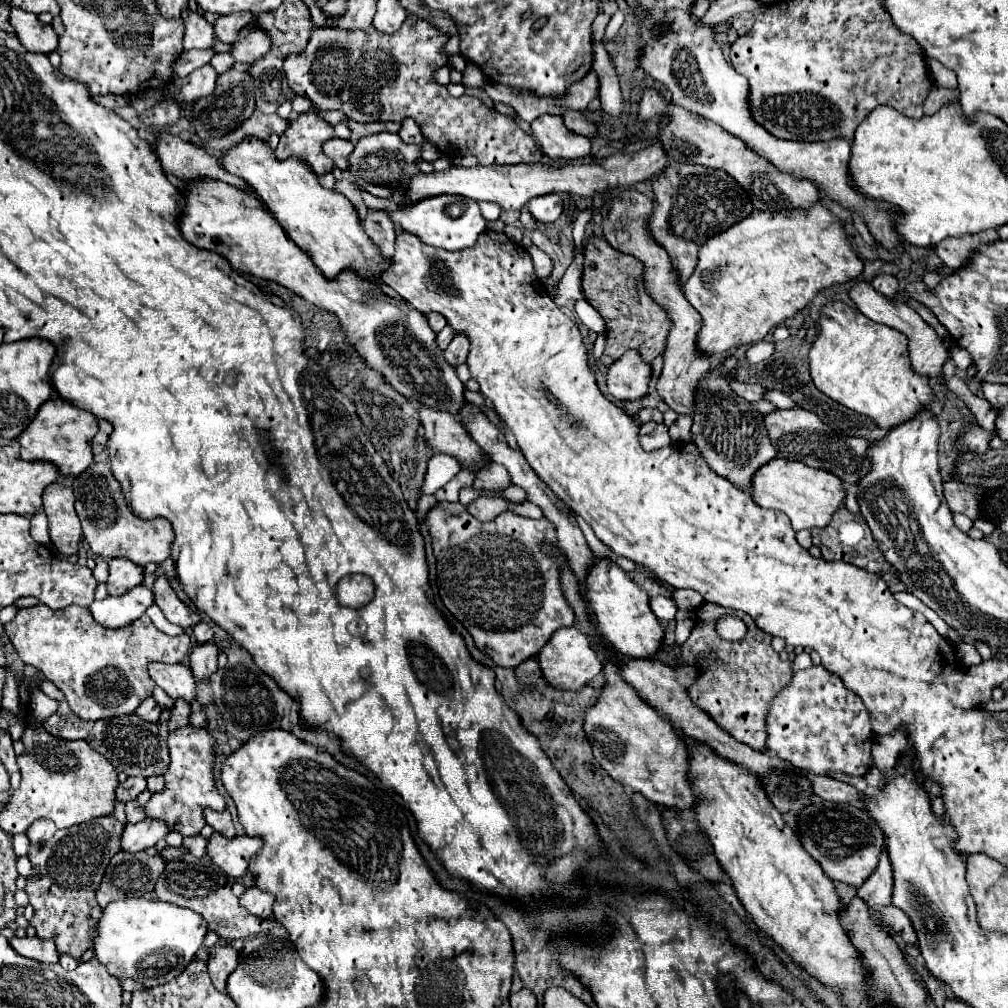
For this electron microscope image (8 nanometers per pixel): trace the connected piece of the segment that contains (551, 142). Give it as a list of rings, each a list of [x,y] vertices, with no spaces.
[[[543,114],[531,122],[533,138],[539,142],[541,150],[551,160],[577,160],[591,154],[591,142],[585,136],[579,136],[563,124],[561,116]]]

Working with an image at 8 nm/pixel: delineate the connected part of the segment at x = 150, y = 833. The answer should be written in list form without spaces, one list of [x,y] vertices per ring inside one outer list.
[[[145,818],[137,824],[127,824],[123,830],[121,846],[125,852],[139,852],[147,850],[149,846],[155,846],[161,838],[165,838],[169,832],[167,824],[155,818]]]

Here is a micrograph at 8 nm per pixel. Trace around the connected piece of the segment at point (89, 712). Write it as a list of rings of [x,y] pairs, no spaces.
[[[37,604],[31,608],[23,608],[17,612],[15,620],[5,624],[5,630],[13,642],[13,646],[19,652],[19,658],[25,664],[35,666],[37,670],[43,672],[47,680],[51,680],[65,696],[71,706],[71,710],[81,718],[81,720],[101,720],[101,718],[115,718],[115,716],[125,716],[133,714],[137,706],[153,696],[155,682],[147,672],[149,662],[183,662],[185,656],[189,654],[191,640],[187,634],[179,636],[167,636],[161,630],[155,628],[155,624],[149,620],[149,616],[143,616],[135,620],[133,624],[125,628],[103,628],[97,624],[89,612],[89,608],[71,604],[61,610],[51,610],[45,604]]]

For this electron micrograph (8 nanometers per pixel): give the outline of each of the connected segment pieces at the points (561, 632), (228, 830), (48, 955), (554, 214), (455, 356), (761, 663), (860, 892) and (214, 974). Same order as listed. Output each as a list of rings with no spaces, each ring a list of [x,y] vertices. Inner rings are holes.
[[[575,626],[559,628],[551,636],[551,640],[541,648],[541,652],[537,654],[537,660],[541,664],[545,680],[551,686],[563,688],[563,690],[579,690],[579,688],[583,688],[589,680],[593,680],[603,670],[603,660],[591,648],[589,638],[581,630],[577,630]]]
[[[207,808],[204,810],[204,816],[207,824],[211,824],[216,832],[227,836],[227,838],[235,838],[237,836],[231,814],[228,810],[218,812]]]
[[[25,936],[25,938],[13,938],[11,946],[17,953],[37,960],[37,962],[43,962],[43,964],[59,962],[59,952],[55,950],[55,944],[51,940],[42,940],[37,936]]]
[[[549,194],[549,196],[541,196],[541,198],[533,198],[529,204],[527,204],[529,212],[533,214],[533,218],[537,222],[555,222],[561,212],[563,212],[563,198],[561,194]]]
[[[457,334],[453,338],[453,342],[449,344],[449,348],[445,350],[445,360],[451,364],[451,366],[459,366],[467,360],[467,354],[469,354],[469,342],[465,340],[465,336]]]
[[[709,602],[697,608],[697,624],[687,642],[681,646],[681,660],[685,660],[687,664],[695,664],[701,672],[697,684],[693,684],[691,700],[697,706],[701,706],[735,740],[747,744],[757,752],[763,752],[767,748],[765,718],[771,700],[791,682],[793,668],[791,662],[783,662],[779,654],[773,650],[771,636],[761,632],[745,614],[739,614],[739,618],[747,624],[747,636],[743,640],[729,642],[719,638],[719,634],[715,632],[715,624],[721,614],[731,612],[725,612],[725,608],[719,608]],[[703,658],[709,658],[705,666]]]
[[[883,850],[877,870],[865,880],[865,884],[857,888],[857,896],[869,906],[871,912],[877,912],[891,902],[891,892],[893,892],[893,870],[887,850]]]
[[[215,946],[209,950],[209,976],[213,986],[221,992],[227,992],[227,978],[239,966],[239,950],[231,946]]]

